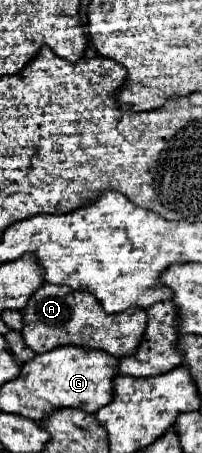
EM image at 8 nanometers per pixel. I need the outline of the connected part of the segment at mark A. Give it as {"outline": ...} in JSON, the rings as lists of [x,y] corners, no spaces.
{"outline":[[[43,285],[25,307],[23,339],[35,353],[47,353],[59,345],[75,345],[83,349],[105,351],[113,357],[129,357],[147,327],[147,313],[143,309],[127,309],[119,315],[109,315],[99,301],[87,291],[75,291],[63,285]]]}

